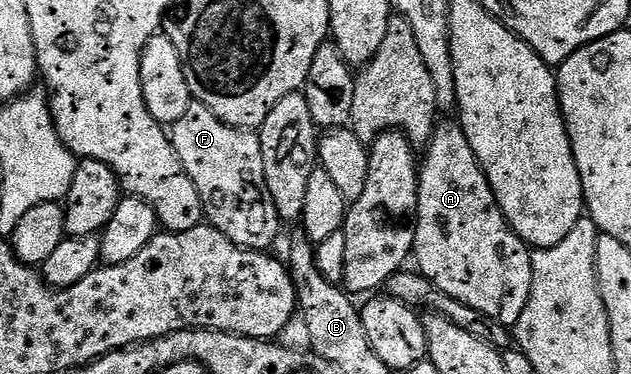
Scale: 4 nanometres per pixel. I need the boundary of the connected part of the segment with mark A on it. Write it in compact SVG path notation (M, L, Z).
M442 121L433 131L433 139L424 154L417 184L419 204L413 245L416 269L442 294L463 300L463 304L483 312L483 316L491 316L507 327L516 327L531 296L533 255L530 247L509 227L509 221L505 219L495 200L487 176L481 171L481 165L477 162L460 121Z

